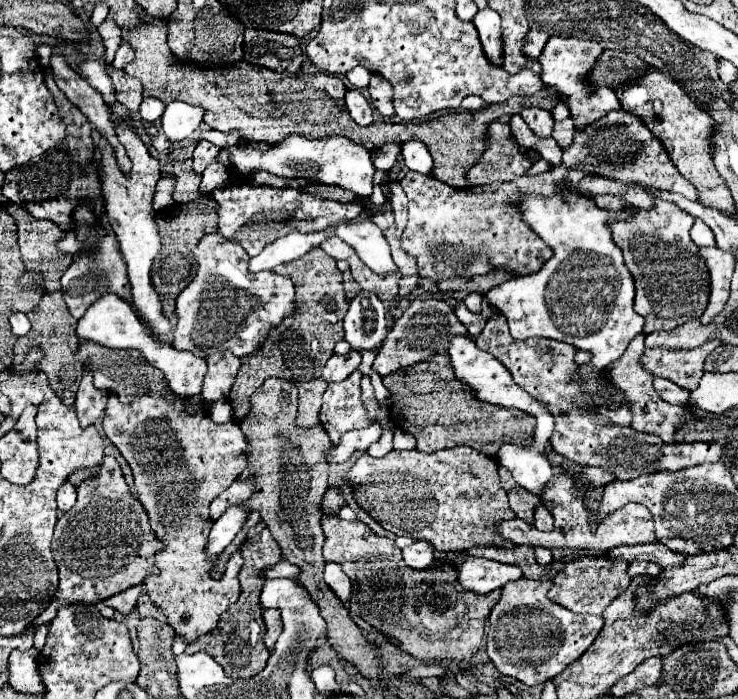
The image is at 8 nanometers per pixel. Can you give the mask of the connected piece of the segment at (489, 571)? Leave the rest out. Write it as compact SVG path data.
M468 557L456 567L460 569L460 585L474 593L488 593L510 581L510 565L496 565L496 561Z

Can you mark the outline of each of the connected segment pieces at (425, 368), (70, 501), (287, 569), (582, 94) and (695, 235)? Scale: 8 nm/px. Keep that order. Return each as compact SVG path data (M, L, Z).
M446 355L428 357L424 363L414 363L412 367L398 369L382 377L382 383L390 391L390 419L402 431L410 431L416 437L416 449L424 453L434 453L440 449L452 449L456 445L472 447L488 457L496 457L500 445L514 443L528 447L532 443L532 433L536 419L520 413L518 409L496 407L472 397L472 391L464 389L448 367Z
M66 481L62 485L62 489L56 495L56 501L58 501L58 511L60 513L68 513L74 507L74 503L76 503L76 489L70 485L70 481Z
M276 563L276 565L270 565L264 573L264 577L268 579L278 579L278 577L288 577L288 579L298 579L300 575L300 569L296 565L290 565L290 563Z
M550 37L548 45L544 47L542 55L538 57L538 63L542 67L542 81L546 85L552 85L554 89L558 89L560 93L564 93L564 97L568 97L568 109L570 109L570 117L574 119L574 127L576 129L586 129L586 125L592 125L592 121L602 119L608 111L620 109L618 97L616 93L606 87L600 87L596 91L590 91L588 81L584 81L584 73L588 73L588 69L596 63L596 59L600 57L602 47L598 45L598 41L584 41L584 39L564 39L564 37Z
M696 218L690 230L690 237L698 247L714 245L714 233L701 219Z

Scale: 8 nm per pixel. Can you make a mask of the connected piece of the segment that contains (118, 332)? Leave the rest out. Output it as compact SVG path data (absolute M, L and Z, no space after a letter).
M104 295L102 299L98 299L94 305L88 307L86 315L78 321L76 325L76 335L80 339L88 339L88 341L96 341L104 347L112 347L112 349L144 349L146 341L152 341L152 333L146 331L146 327L140 323L140 319L136 317L136 313L132 311L132 307L118 299L116 295Z

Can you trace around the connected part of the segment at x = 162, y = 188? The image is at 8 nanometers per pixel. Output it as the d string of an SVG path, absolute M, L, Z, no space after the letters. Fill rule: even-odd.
M160 177L156 191L154 191L154 209L160 211L164 207L170 207L174 203L172 199L172 187L174 187L174 177Z

